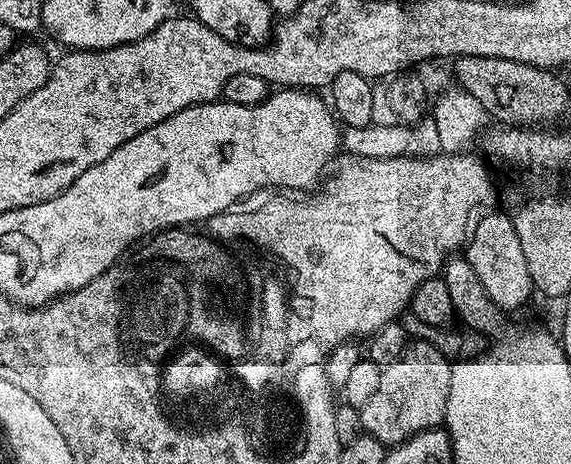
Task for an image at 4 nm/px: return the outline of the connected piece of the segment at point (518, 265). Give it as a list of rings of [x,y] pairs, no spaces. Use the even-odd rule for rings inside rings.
[[[487,214],[479,223],[474,223],[465,242],[467,263],[477,272],[481,288],[493,300],[500,311],[515,310],[523,306],[533,295],[529,264],[525,264],[525,252],[521,252],[521,240],[517,240],[514,221],[503,214]],[[475,230],[475,231],[474,231]],[[467,250],[467,251],[466,251]]]

